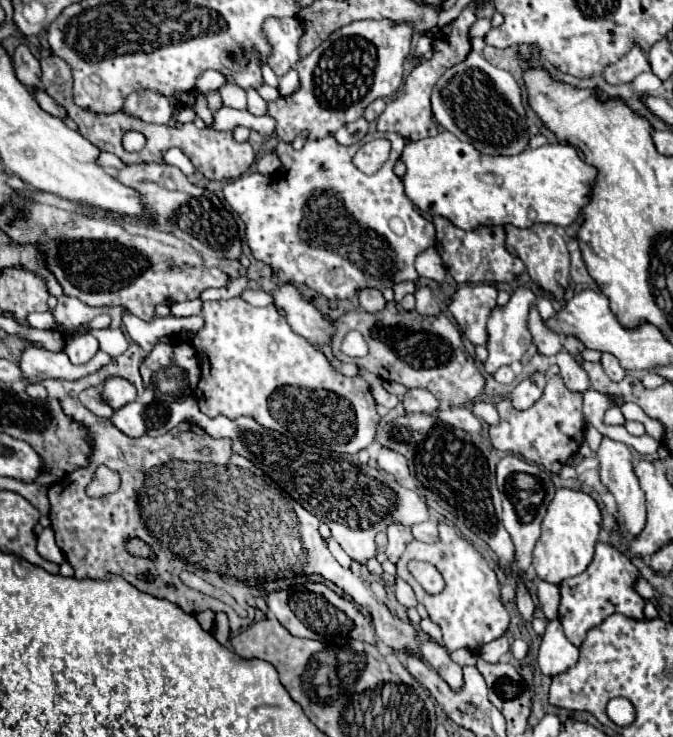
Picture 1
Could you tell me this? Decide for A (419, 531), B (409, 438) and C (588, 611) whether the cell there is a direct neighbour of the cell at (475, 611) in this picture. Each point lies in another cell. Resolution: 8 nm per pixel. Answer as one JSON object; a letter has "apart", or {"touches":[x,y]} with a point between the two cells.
{"A":{"touches":[431,542]},"B":{"touches":[501,596]},"C":"apart"}

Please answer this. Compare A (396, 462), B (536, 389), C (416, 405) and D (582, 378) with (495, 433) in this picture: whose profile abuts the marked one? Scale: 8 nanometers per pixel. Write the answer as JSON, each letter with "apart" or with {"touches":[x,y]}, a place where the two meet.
{"A":"apart","B":{"touches":[533,404]},"C":"apart","D":{"touches":[566,385]}}

